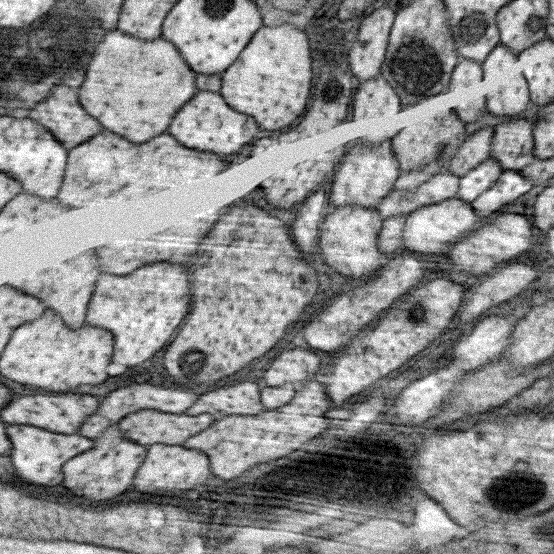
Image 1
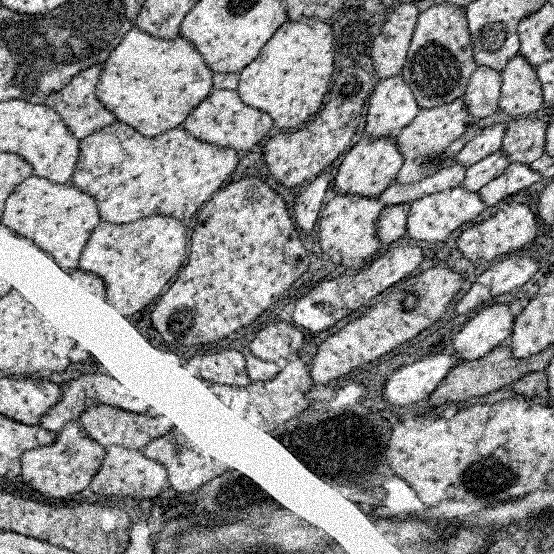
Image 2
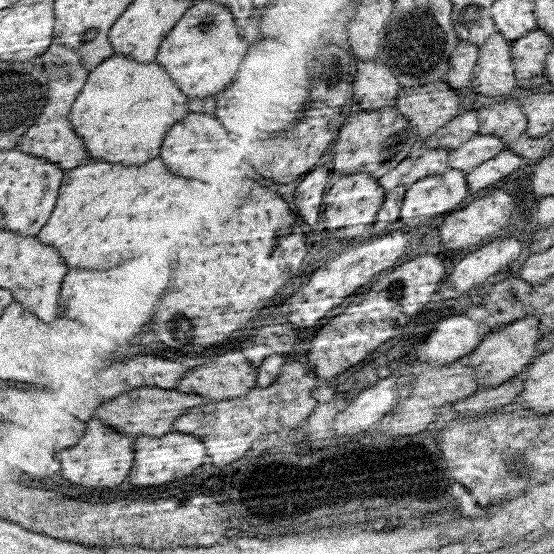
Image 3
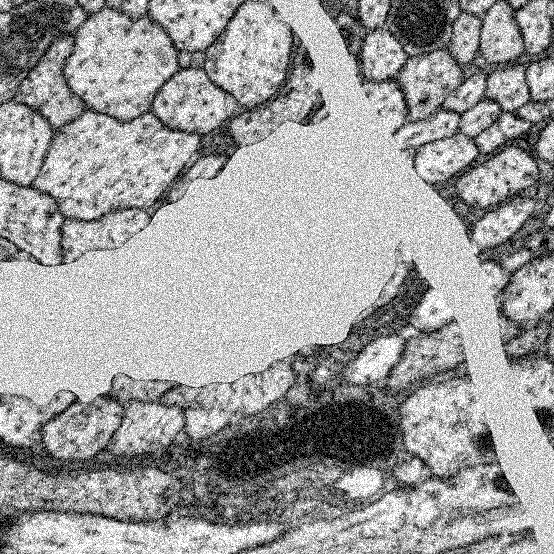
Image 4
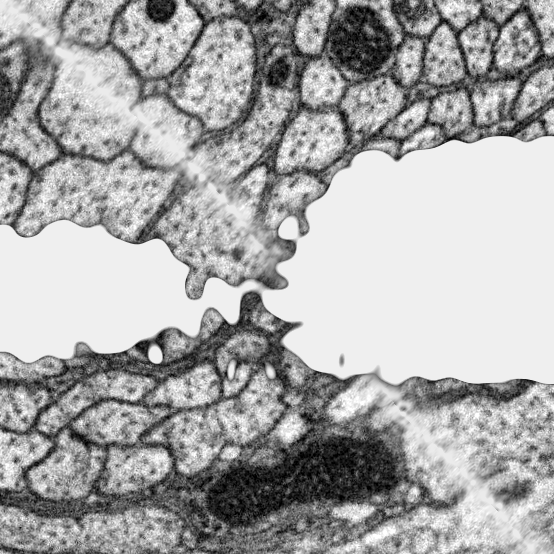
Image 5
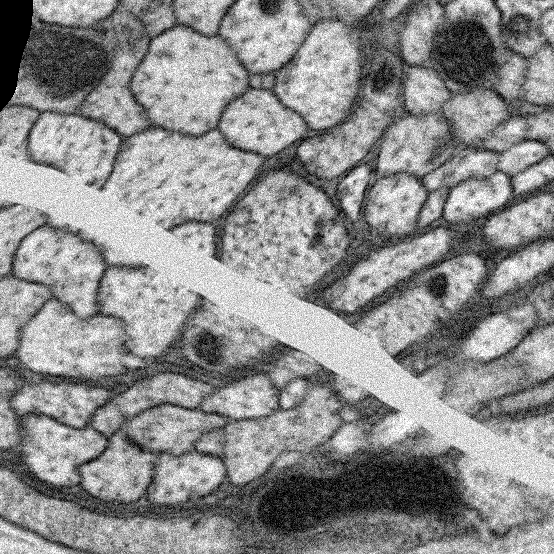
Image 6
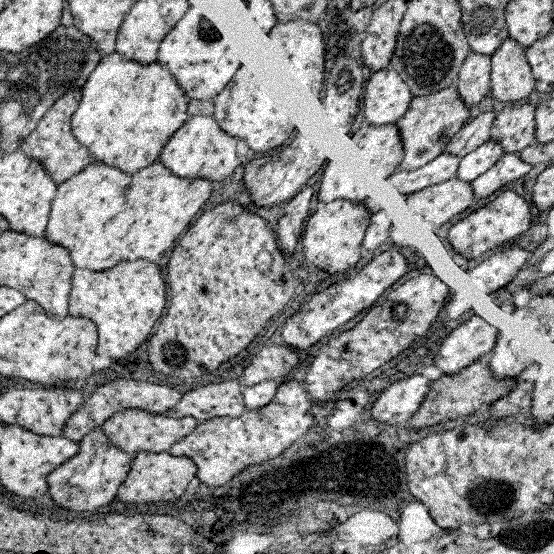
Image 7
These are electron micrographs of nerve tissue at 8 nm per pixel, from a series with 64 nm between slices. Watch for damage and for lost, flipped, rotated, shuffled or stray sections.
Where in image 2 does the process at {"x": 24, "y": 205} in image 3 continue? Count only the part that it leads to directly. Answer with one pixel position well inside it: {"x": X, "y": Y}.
{"x": 33, "y": 131}

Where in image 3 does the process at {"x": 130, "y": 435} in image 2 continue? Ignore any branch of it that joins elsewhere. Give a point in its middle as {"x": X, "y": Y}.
{"x": 147, "y": 411}

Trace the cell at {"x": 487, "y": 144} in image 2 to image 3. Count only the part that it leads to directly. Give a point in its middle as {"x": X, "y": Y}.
{"x": 463, "y": 126}

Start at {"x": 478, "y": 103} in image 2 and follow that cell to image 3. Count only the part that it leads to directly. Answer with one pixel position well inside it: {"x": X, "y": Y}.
{"x": 461, "y": 63}

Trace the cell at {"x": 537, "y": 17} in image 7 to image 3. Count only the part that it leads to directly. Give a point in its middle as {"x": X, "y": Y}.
{"x": 513, "y": 16}

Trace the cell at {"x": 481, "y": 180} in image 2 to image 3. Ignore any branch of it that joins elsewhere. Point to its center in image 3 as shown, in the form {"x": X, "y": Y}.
{"x": 481, "y": 148}

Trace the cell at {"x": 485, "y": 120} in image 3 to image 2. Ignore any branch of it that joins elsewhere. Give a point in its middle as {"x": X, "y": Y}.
{"x": 523, "y": 142}

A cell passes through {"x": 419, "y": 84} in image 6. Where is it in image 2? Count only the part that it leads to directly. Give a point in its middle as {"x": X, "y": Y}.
{"x": 391, "y": 106}

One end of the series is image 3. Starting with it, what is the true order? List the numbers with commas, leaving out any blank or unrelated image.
3, 6, 5, 4, 7, 1, 2

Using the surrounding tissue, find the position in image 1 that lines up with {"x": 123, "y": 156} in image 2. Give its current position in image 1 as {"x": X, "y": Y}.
{"x": 111, "y": 165}

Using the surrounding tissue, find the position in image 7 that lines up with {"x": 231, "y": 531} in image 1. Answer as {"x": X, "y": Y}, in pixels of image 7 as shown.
{"x": 222, "y": 537}

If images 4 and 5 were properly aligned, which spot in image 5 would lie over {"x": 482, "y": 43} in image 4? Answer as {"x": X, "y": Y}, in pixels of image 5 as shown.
{"x": 428, "y": 68}

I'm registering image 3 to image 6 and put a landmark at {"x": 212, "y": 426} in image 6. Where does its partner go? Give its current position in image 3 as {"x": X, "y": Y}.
{"x": 192, "y": 407}

